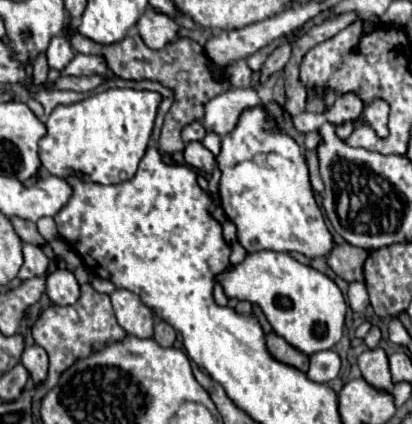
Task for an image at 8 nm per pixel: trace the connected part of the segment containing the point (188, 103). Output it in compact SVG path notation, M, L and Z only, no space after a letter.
M72 27L72 35L70 35L70 43L74 47L74 51L78 53L96 53L96 55L104 55L108 61L108 67L122 79L152 79L152 81L160 81L166 87L170 87L174 91L174 105L168 111L168 117L164 119L164 127L160 133L160 151L162 153L176 153L184 149L184 141L180 137L180 131L184 125L192 123L192 121L202 121L204 117L204 105L206 101L210 101L212 97L220 95L222 91L226 91L230 85L226 79L216 81L212 79L210 73L210 63L208 57L204 55L204 49L192 41L192 39L176 39L170 43L170 51L168 49L160 49L160 51L152 51L144 45L140 35L128 35L124 37L124 41L118 41L116 45L96 45L96 41L88 41L86 37L80 37L80 33L76 31L76 27Z

